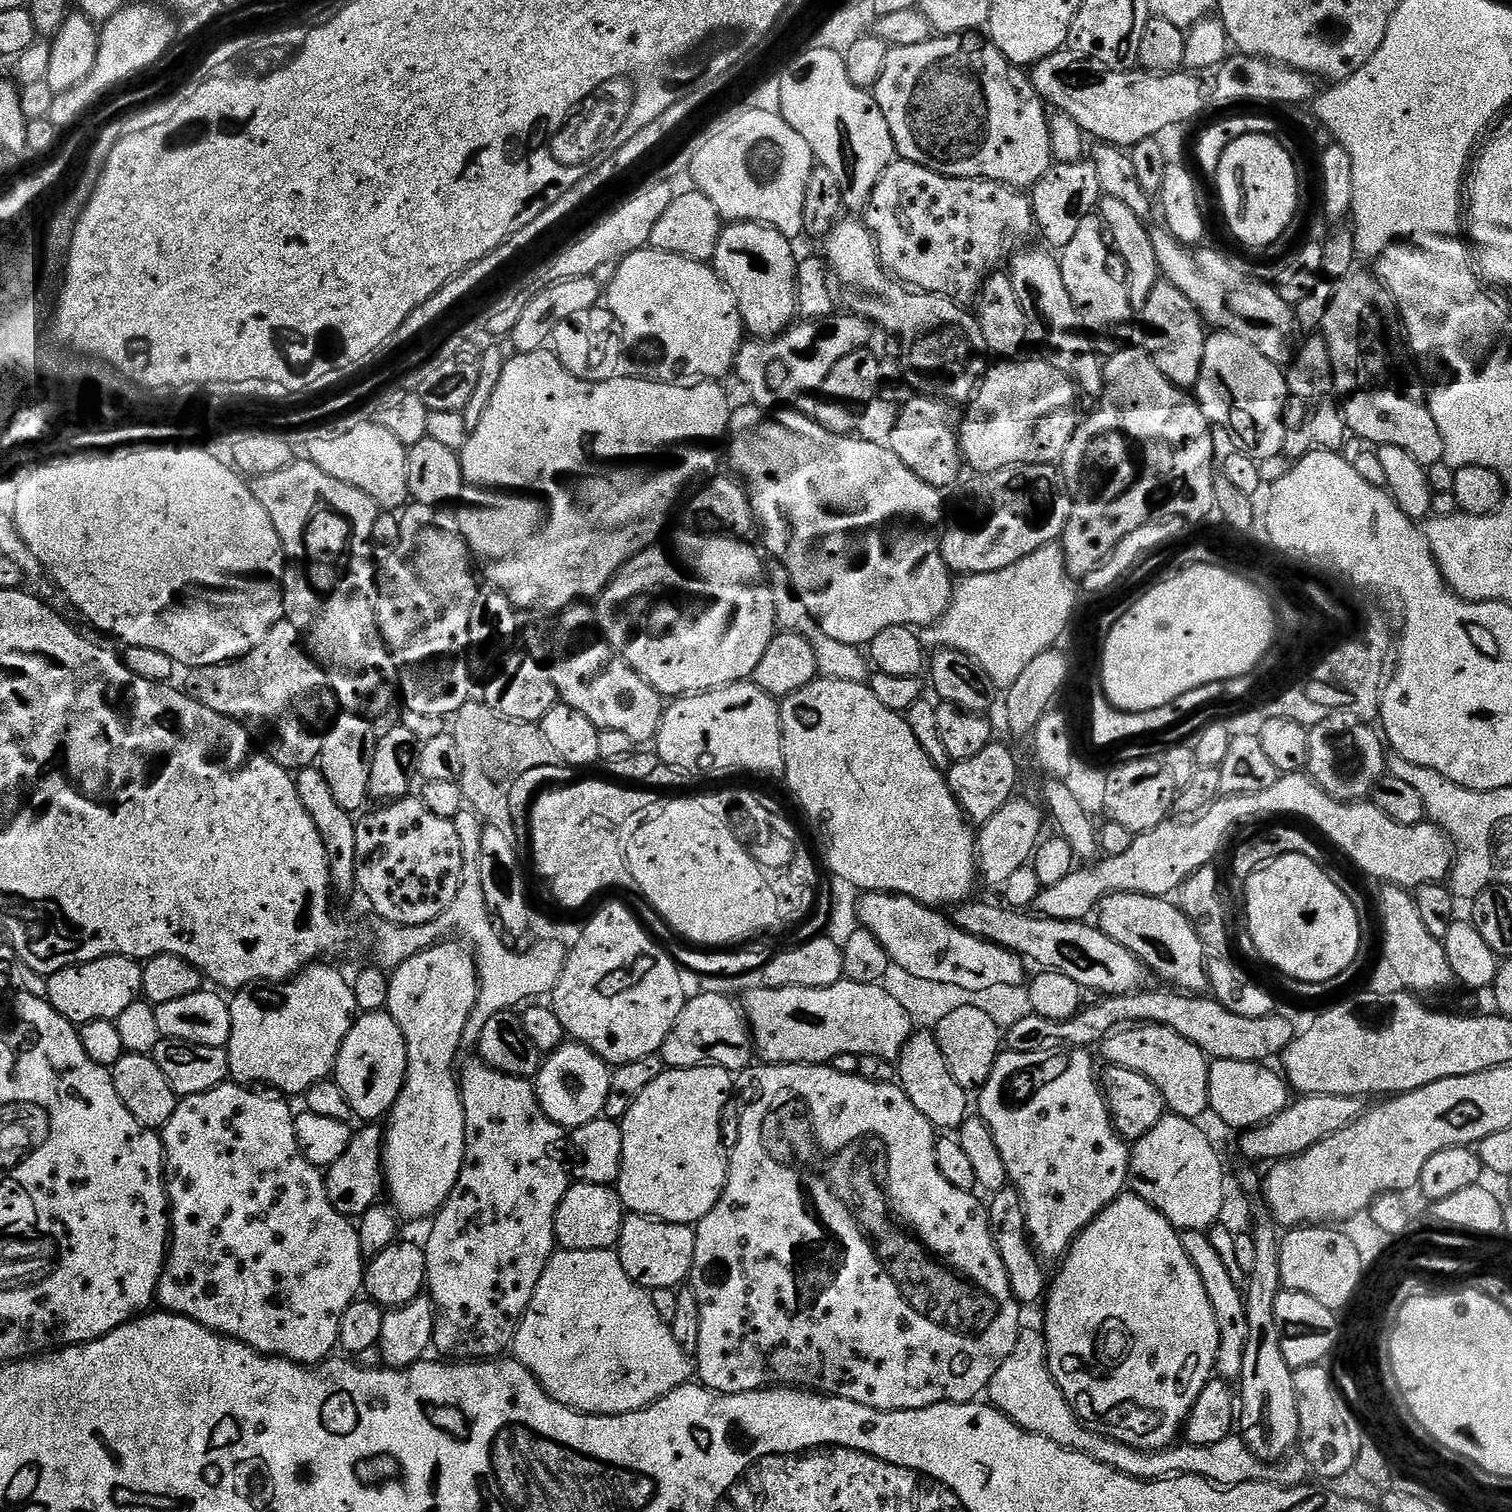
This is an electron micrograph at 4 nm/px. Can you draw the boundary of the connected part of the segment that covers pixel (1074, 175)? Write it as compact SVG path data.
M1085 158L1069 164L1053 163L1042 178L1030 189L1032 214L1035 227L1044 235L1049 249L1062 250L1070 246L1078 226L1082 226L1082 218L1093 215L1102 199L1098 170L1091 159Z

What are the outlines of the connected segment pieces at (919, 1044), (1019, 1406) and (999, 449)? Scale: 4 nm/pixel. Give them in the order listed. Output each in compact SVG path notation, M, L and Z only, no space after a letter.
M913 1031L906 1046L901 1050L898 1061L898 1084L904 1089L910 1102L918 1106L920 1113L937 1130L959 1129L970 1115L969 1093L962 1086L958 1086L958 1082L954 1082L954 1074L950 1074L950 1066L946 1066L946 1058L942 1058L942 1050L931 1031Z
M1021 1327L1020 1337L1010 1358L1006 1358L1002 1366L998 1366L994 1378L988 1383L986 1396L992 1407L1013 1420L1023 1432L1031 1432L1033 1436L1041 1436L1071 1451L1086 1454L1118 1470L1118 1474L1126 1474L1135 1480L1145 1480L1153 1484L1183 1476L1197 1476L1203 1480L1210 1480L1217 1486L1231 1486L1255 1484L1269 1479L1269 1465L1259 1460L1236 1434L1213 1444L1180 1442L1181 1444L1160 1448L1156 1452L1143 1452L1140 1448L1126 1446L1120 1440L1111 1440L1108 1436L1091 1432L1073 1414L1072 1407L1068 1405L1062 1390L1050 1374L1044 1333L1039 1327Z
M1012 358L1007 362L993 363L984 373L967 405L968 413L963 413L958 425L960 454L963 463L973 468L973 473L1001 472L1017 464L1056 464L1063 457L1066 446L1070 446L1070 438L1076 433L1078 393L1071 380L1043 358L1024 359Z

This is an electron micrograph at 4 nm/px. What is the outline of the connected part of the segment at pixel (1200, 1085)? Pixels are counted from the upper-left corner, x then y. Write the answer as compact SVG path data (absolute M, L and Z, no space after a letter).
M1141 1024L1139 1026L1129 1026L1123 1030L1117 1030L1112 1035L1104 1039L1104 1043L1099 1045L1098 1052L1104 1055L1105 1065L1113 1068L1125 1068L1134 1070L1134 1074L1142 1074L1142 1078L1150 1078L1158 1090L1162 1090L1167 1111L1173 1116L1181 1116L1187 1120L1199 1121L1203 1112L1209 1111L1208 1099L1210 1098L1210 1074L1209 1057L1194 1042L1186 1042L1182 1034L1170 1030L1161 1024Z

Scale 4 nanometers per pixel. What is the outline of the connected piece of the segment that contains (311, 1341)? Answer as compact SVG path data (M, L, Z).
M235 1082L219 1084L214 1090L202 1094L183 1097L177 1103L174 1114L165 1122L162 1129L164 1141L164 1189L168 1192L170 1209L170 1243L168 1258L160 1274L156 1287L156 1300L165 1312L176 1312L179 1316L198 1322L211 1332L229 1336L247 1348L263 1352L266 1356L281 1356L284 1360L293 1360L296 1364L315 1366L331 1357L337 1351L340 1342L340 1323L342 1314L361 1295L364 1286L366 1257L362 1254L357 1225L349 1217L338 1214L326 1198L324 1172L314 1167L302 1154L296 1137L296 1116L284 1098L271 1100L268 1096L259 1096L259 1091Z

